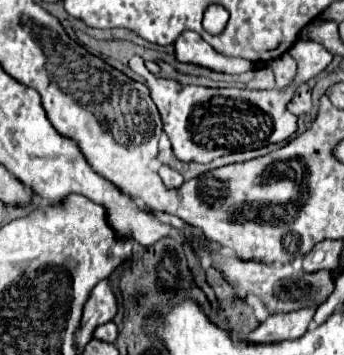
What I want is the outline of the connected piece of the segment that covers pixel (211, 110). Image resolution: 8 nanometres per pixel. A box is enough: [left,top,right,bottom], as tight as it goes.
[129,56,297,164]

